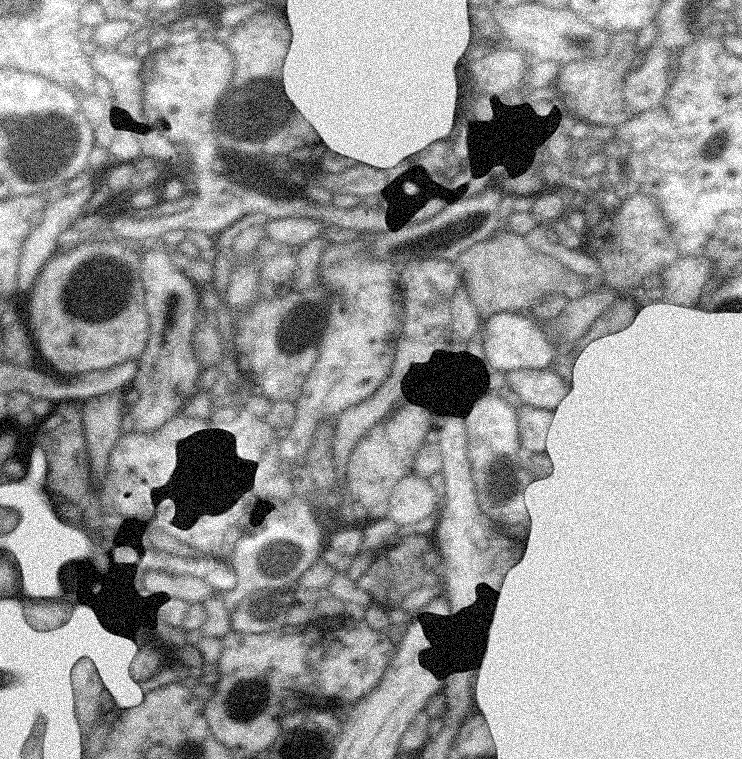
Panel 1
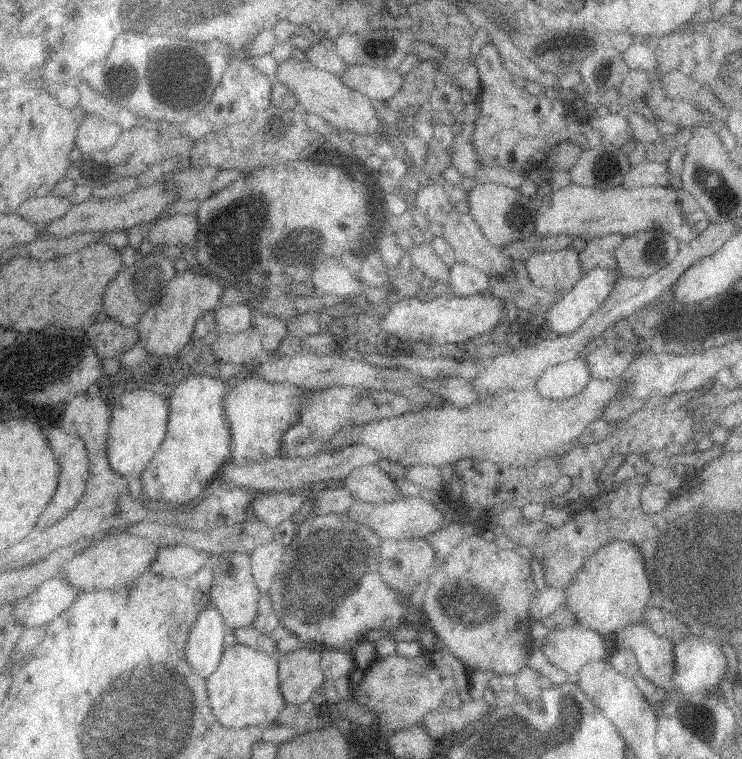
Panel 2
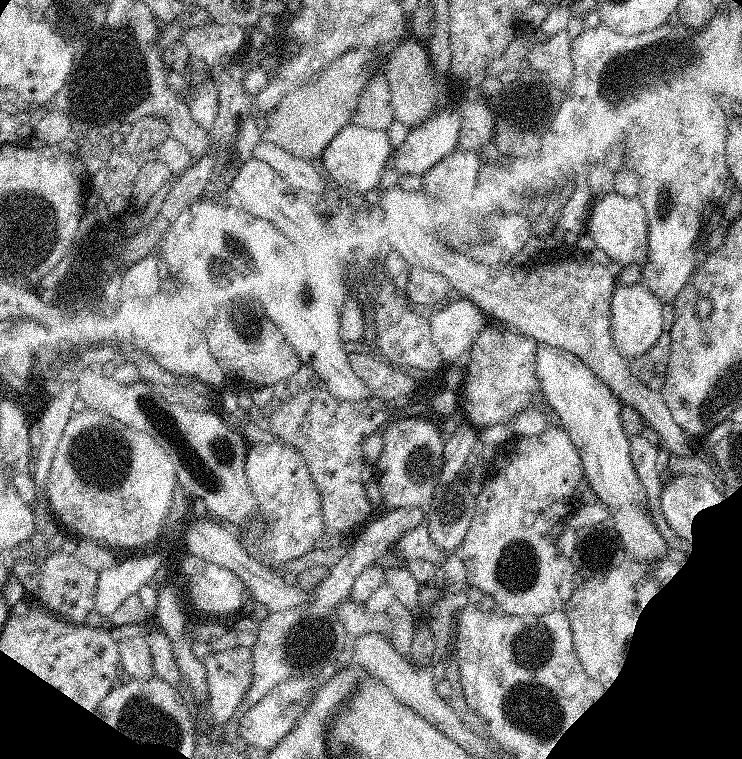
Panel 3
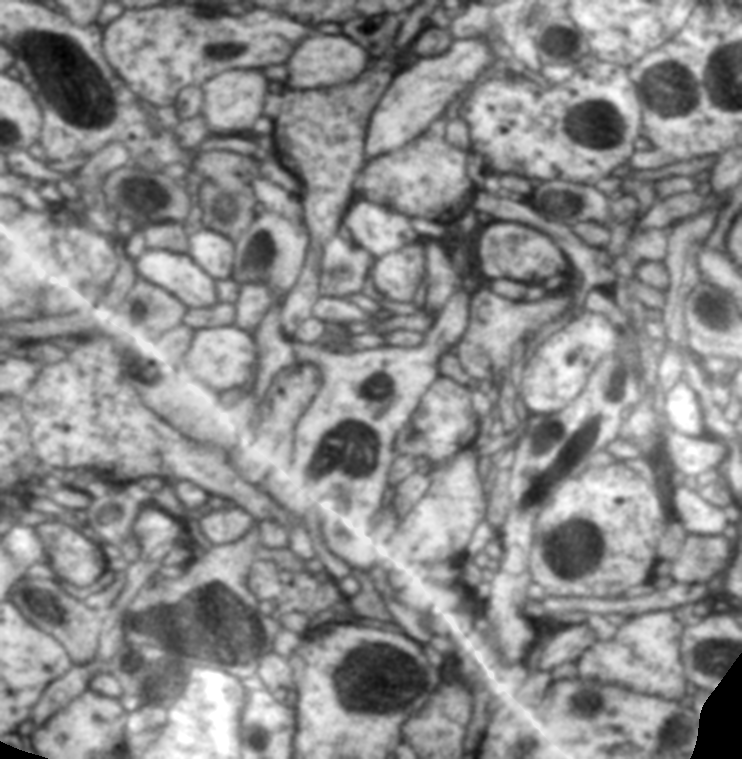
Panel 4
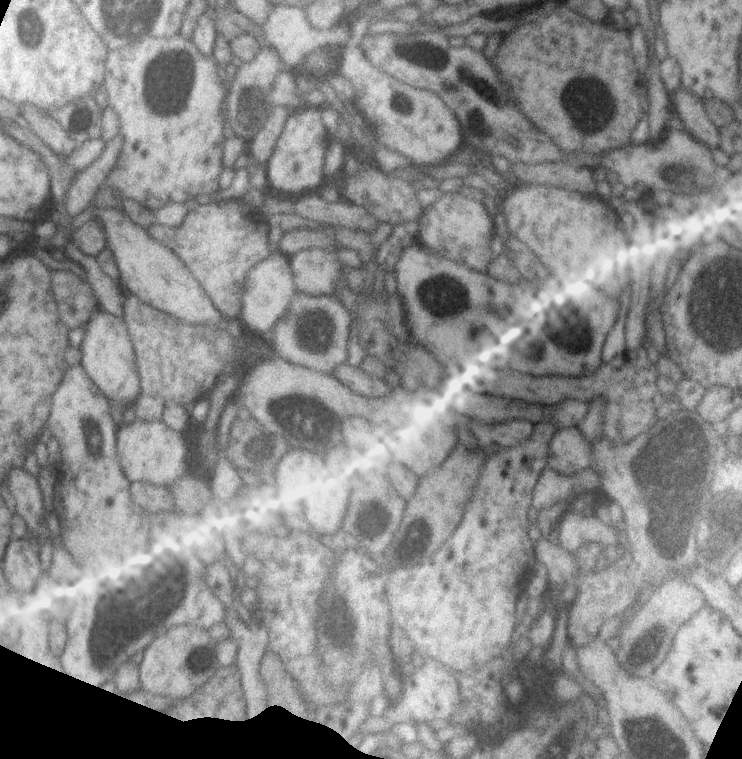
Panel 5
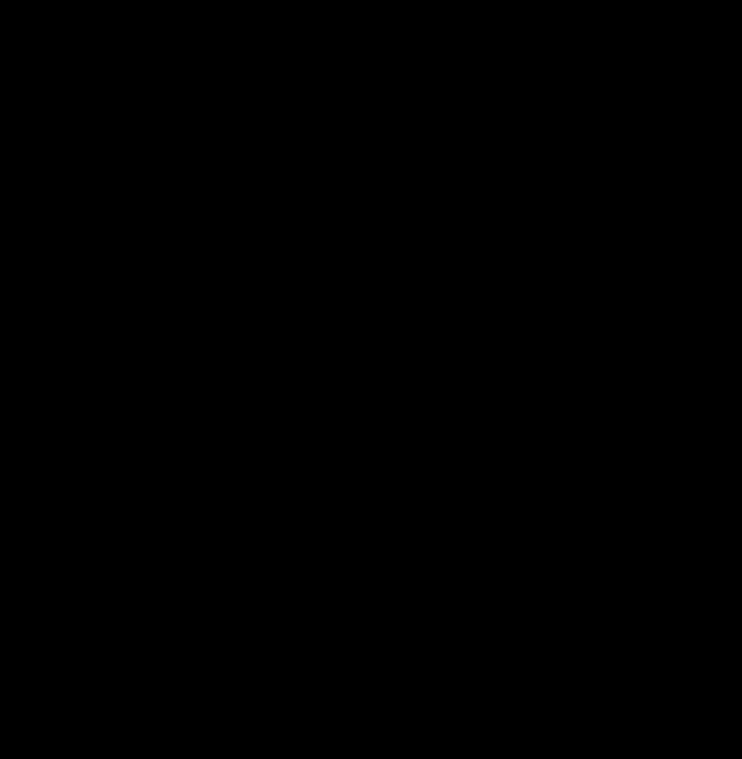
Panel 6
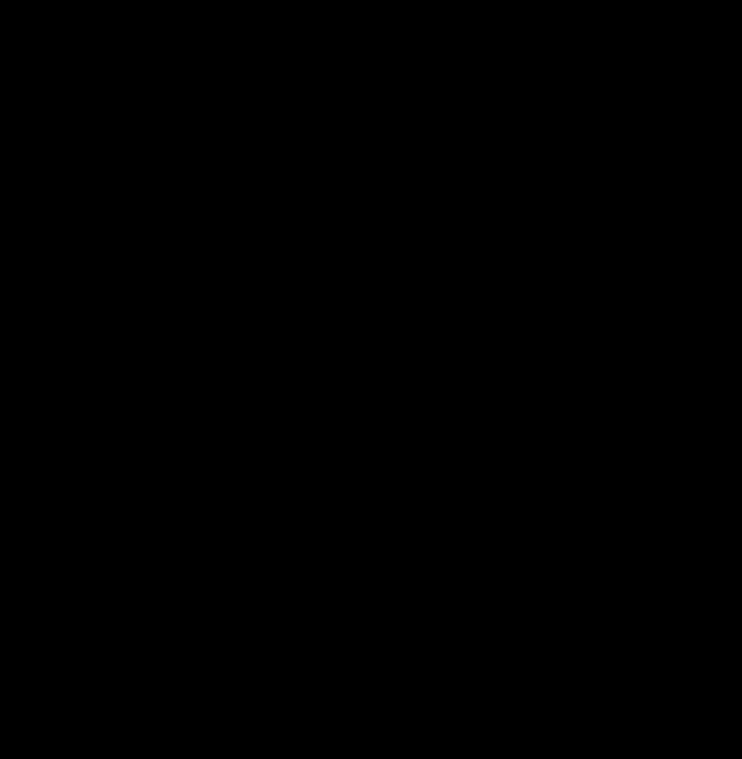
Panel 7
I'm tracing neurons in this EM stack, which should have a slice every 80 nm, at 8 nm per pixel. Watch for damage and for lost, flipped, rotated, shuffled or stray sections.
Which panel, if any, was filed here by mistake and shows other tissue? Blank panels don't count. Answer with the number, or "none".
2

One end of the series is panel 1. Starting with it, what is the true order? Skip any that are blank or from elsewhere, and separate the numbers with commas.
1, 3, 4, 5

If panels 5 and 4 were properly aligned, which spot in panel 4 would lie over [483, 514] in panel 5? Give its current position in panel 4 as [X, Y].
[168, 435]

